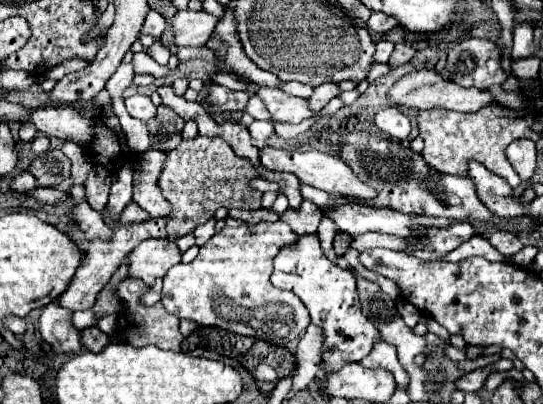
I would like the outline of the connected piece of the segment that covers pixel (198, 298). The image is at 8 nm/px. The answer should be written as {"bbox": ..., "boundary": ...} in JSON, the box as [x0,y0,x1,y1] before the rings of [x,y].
{"bbox":[161,221,311,345],"boundary":[[[283,221],[275,223],[259,223],[259,225],[239,225],[237,229],[225,227],[221,233],[215,233],[199,251],[199,255],[191,263],[179,263],[169,269],[167,277],[163,277],[163,297],[161,303],[167,313],[177,319],[189,319],[205,327],[219,327],[239,335],[255,337],[267,341],[271,345],[287,345],[293,339],[299,339],[307,325],[311,323],[309,311],[303,301],[285,289],[277,289],[271,285],[269,277],[273,271],[273,259],[281,251],[281,247],[295,245],[299,235],[291,231],[291,227]]]}

